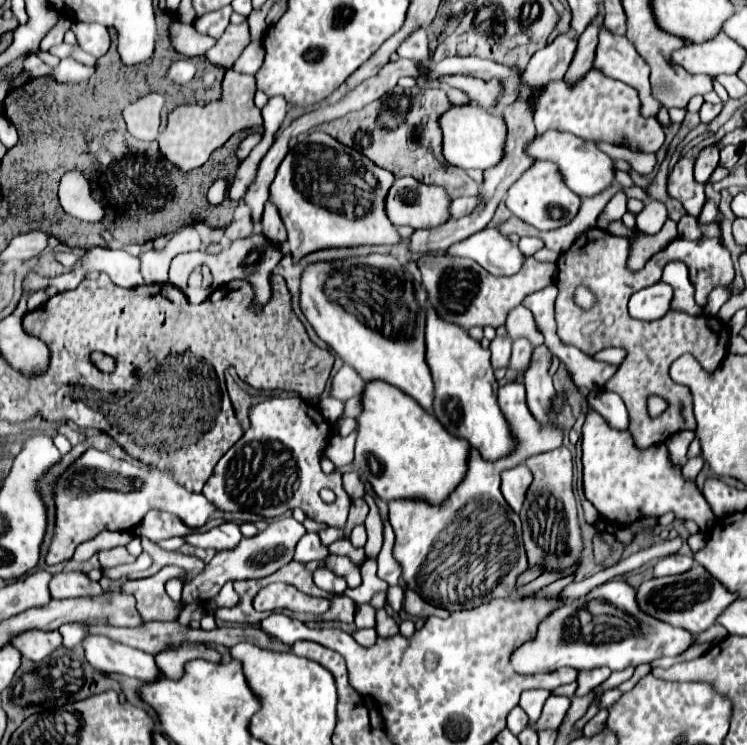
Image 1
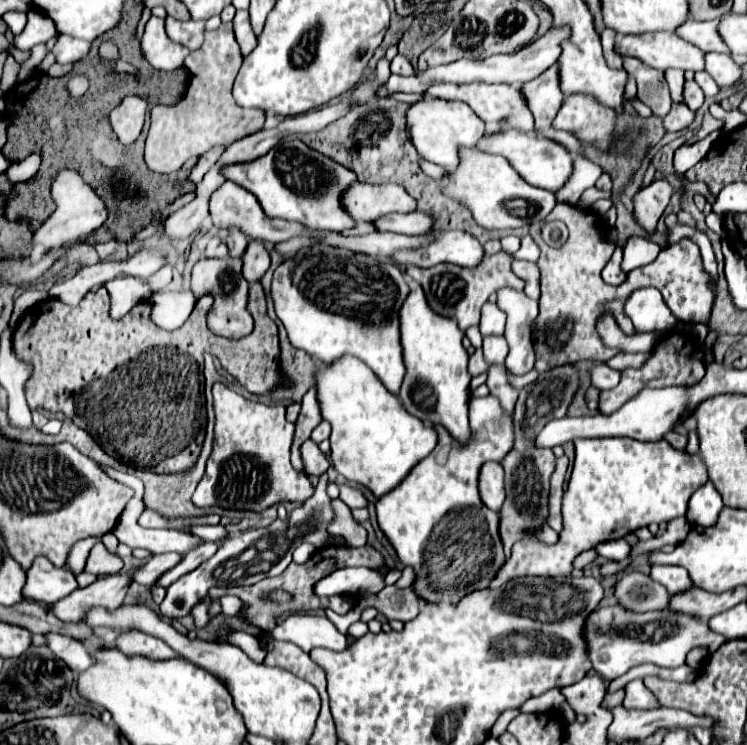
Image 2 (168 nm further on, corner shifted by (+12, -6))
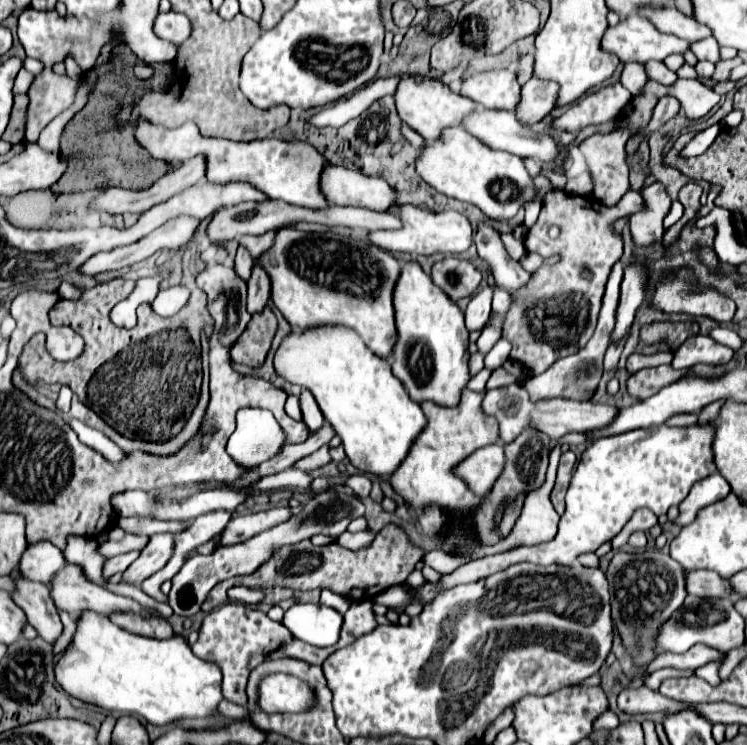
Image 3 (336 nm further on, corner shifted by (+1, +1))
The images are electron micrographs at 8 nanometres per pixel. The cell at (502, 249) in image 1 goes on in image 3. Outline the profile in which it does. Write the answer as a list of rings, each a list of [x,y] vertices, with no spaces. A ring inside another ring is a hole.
[[[393,204],[387,212],[395,212],[403,220],[403,228],[399,230],[371,230],[367,232],[367,240],[371,244],[387,250],[387,252],[407,252],[411,256],[429,256],[437,252],[459,254],[465,252],[473,242],[473,228],[469,220],[459,212],[427,212],[413,204]]]

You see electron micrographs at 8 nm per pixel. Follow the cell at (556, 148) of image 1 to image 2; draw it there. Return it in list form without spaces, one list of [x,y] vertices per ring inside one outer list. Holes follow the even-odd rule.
[[[504,129],[498,133],[486,133],[478,141],[478,149],[490,155],[502,155],[506,157],[514,169],[534,187],[546,189],[546,191],[560,191],[562,185],[568,183],[572,171],[574,171],[574,157],[568,153],[568,149],[552,139],[546,137],[528,137],[526,133],[518,129]]]

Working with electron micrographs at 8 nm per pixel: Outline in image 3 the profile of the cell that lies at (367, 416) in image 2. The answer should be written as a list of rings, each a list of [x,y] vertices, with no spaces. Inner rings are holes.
[[[323,326],[323,328],[307,328],[307,332],[291,330],[281,340],[273,364],[277,376],[301,388],[307,388],[313,394],[325,420],[341,438],[349,462],[361,472],[391,476],[407,456],[413,440],[421,434],[421,430],[427,424],[421,406],[407,396],[403,384],[399,384],[399,380],[393,376],[389,362],[383,360],[381,356],[375,356],[351,328]]]

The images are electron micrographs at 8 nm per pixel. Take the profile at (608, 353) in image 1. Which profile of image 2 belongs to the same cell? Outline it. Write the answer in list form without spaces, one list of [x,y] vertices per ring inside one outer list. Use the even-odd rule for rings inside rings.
[[[620,353],[620,355],[612,357],[612,359],[608,359],[606,365],[610,365],[616,371],[622,371],[626,367],[638,367],[644,361],[646,361],[646,353]]]

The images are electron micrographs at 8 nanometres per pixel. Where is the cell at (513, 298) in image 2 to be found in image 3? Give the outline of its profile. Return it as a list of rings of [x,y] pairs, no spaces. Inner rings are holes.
[[[479,222],[473,240],[477,244],[477,254],[491,266],[495,282],[509,294],[513,294],[529,280],[529,272],[523,270],[523,266],[507,254],[499,230],[495,230],[491,224]]]

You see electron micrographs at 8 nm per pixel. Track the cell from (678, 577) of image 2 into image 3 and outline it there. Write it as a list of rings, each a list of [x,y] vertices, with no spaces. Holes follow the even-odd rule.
[[[691,570],[687,576],[687,592],[693,596],[713,596],[713,598],[729,598],[731,584],[717,576],[717,572],[709,570]]]

